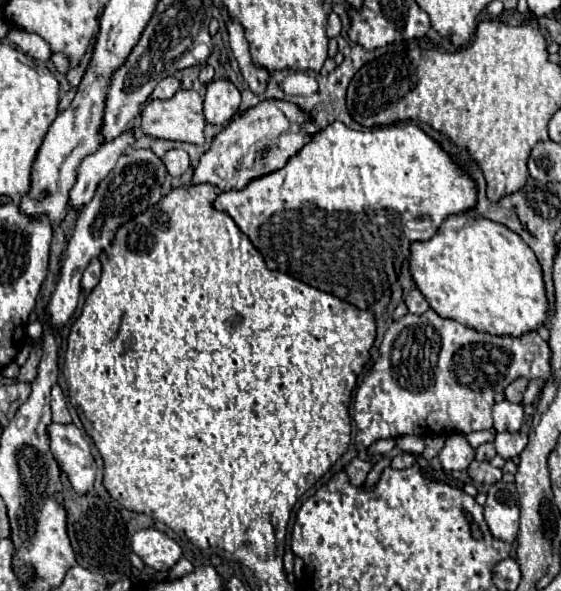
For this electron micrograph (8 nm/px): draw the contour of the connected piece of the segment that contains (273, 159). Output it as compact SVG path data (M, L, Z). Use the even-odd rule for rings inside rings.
M266 99L256 107L244 111L238 119L232 119L212 141L212 147L200 157L192 175L192 185L210 183L218 191L240 191L252 179L260 179L272 171L280 171L308 139L310 133L302 131L302 125L310 121L310 115L290 101Z

